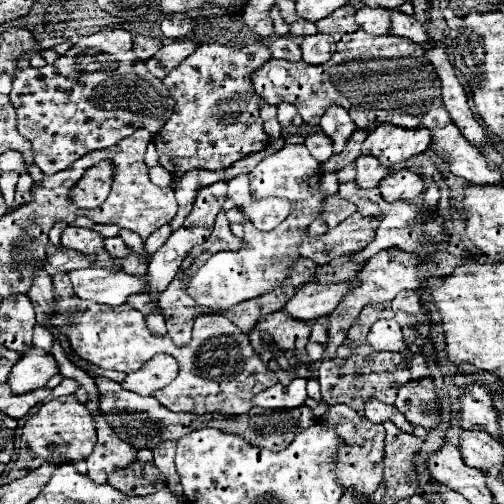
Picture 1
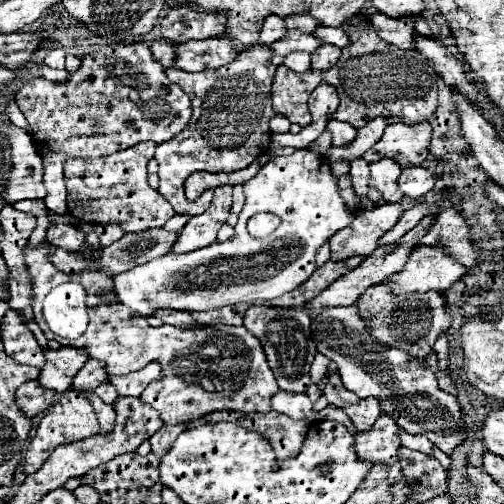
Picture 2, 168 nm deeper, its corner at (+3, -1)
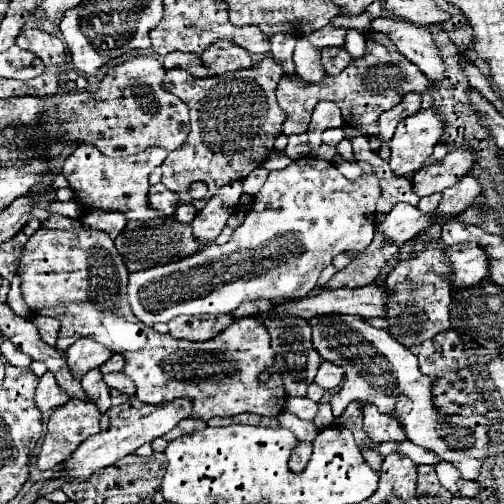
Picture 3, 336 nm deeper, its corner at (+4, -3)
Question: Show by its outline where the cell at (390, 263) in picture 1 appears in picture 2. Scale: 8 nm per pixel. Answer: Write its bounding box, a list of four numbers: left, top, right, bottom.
[389,246,467,294]

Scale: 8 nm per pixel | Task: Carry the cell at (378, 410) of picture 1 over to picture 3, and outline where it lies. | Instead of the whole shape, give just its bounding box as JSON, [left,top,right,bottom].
[434,460,460,496]

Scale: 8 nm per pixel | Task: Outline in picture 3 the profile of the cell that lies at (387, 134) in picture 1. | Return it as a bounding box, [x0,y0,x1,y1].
[390,110,444,176]

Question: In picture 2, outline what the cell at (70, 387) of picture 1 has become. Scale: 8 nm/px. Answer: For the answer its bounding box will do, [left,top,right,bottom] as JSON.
[73,360,107,392]

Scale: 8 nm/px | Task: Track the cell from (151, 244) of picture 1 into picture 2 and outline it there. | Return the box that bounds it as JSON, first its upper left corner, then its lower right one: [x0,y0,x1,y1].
[163,214,191,232]

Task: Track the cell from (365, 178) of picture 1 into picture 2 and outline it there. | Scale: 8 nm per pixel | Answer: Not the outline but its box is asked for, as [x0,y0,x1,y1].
[367,158,405,202]

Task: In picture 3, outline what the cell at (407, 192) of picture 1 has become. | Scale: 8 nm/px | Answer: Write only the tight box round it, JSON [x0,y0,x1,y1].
[412,150,476,196]

